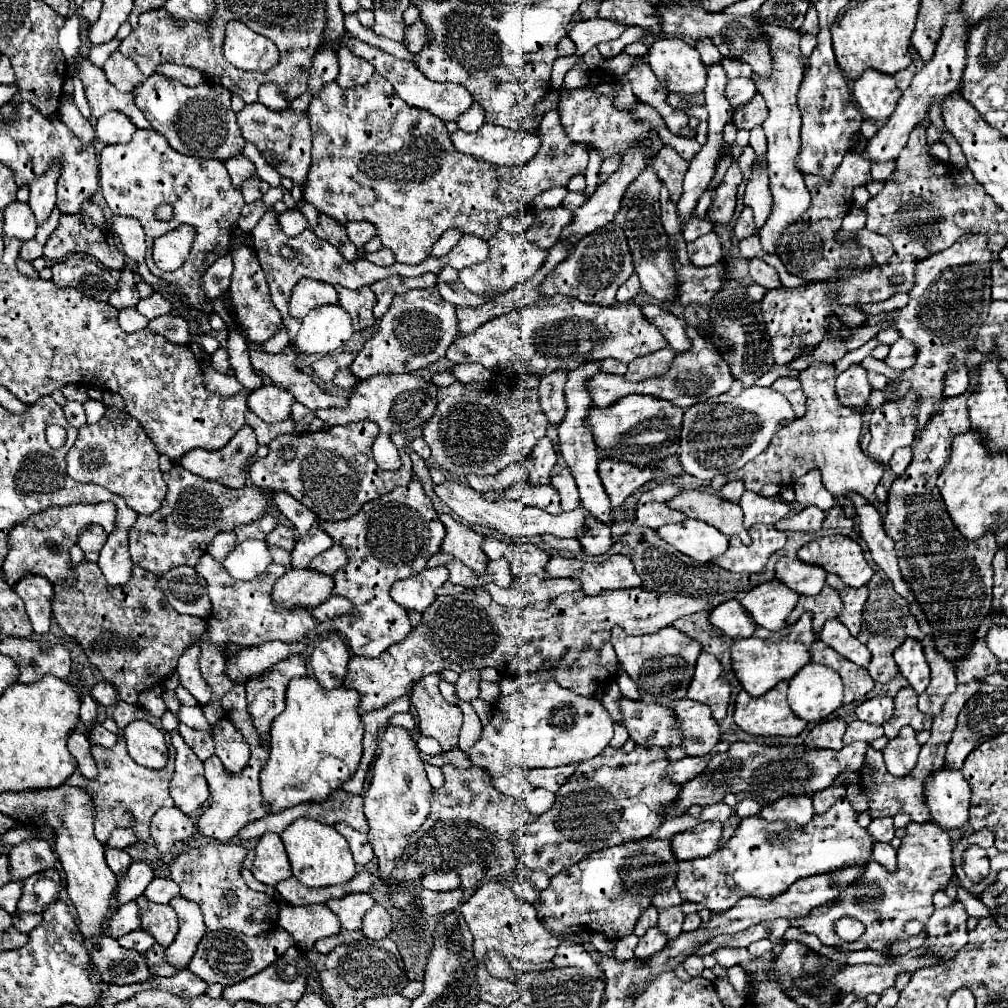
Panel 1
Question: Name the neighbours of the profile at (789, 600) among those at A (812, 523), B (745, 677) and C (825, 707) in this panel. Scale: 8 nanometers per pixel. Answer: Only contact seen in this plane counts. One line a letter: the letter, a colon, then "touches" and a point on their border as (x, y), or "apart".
A: apart
B: touches (770, 630)
C: apart

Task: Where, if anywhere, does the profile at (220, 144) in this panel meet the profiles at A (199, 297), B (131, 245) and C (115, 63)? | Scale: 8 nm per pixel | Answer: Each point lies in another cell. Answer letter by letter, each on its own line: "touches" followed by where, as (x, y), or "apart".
A: touches (181, 152)
B: apart
C: touches (139, 84)

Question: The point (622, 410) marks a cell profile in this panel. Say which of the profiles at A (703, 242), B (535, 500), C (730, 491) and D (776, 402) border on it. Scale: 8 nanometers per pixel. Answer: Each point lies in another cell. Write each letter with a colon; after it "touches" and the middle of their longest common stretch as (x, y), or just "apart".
A: apart
B: apart
C: apart
D: touches (680, 432)

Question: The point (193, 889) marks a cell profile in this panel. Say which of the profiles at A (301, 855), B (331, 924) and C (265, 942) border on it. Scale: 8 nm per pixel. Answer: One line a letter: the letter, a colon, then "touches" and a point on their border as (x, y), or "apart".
A: apart
B: touches (278, 914)
C: touches (241, 932)

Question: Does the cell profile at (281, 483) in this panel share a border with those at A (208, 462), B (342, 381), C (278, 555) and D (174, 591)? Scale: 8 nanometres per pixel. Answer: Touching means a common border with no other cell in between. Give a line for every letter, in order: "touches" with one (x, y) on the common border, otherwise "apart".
A: touches (248, 467)
B: apart
C: apart
D: apart

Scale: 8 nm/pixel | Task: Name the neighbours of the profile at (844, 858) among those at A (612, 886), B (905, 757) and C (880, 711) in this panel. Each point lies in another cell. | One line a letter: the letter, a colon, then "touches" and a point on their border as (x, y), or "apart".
A: touches (676, 873)
B: apart
C: apart

